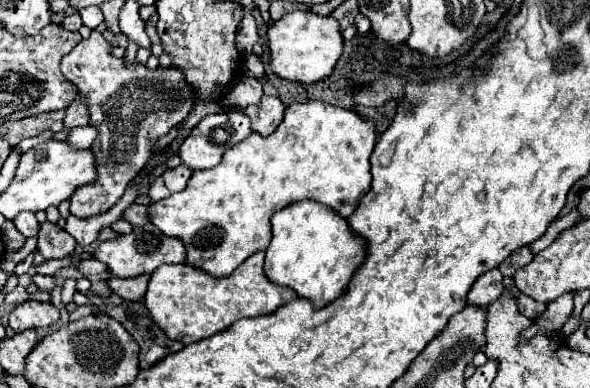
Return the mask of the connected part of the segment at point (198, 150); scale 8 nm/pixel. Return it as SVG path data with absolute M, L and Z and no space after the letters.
M226 111L226 113L214 113L210 117L204 117L190 133L190 137L180 145L178 149L178 157L182 159L182 163L186 167L190 167L192 171L196 169L212 169L220 163L222 153L230 147L234 147L236 143L240 143L244 137L248 137L252 133L250 129L250 119L244 111Z

